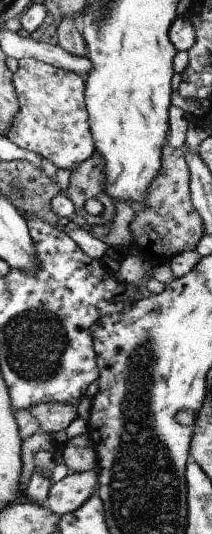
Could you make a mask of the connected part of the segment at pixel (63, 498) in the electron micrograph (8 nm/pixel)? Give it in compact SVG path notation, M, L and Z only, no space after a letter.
M95 468L81 473L71 472L51 485L45 505L62 518L80 508L96 492L97 486Z

